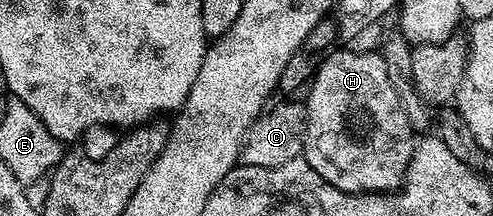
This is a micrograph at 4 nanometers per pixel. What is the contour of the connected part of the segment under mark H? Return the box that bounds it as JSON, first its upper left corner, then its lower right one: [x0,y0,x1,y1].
[301,47,413,193]

